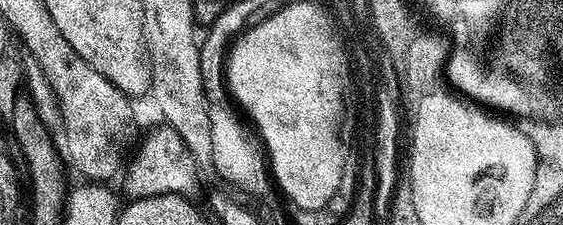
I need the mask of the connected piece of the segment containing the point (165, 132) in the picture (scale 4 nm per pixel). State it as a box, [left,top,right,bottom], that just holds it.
[121,124,203,200]

